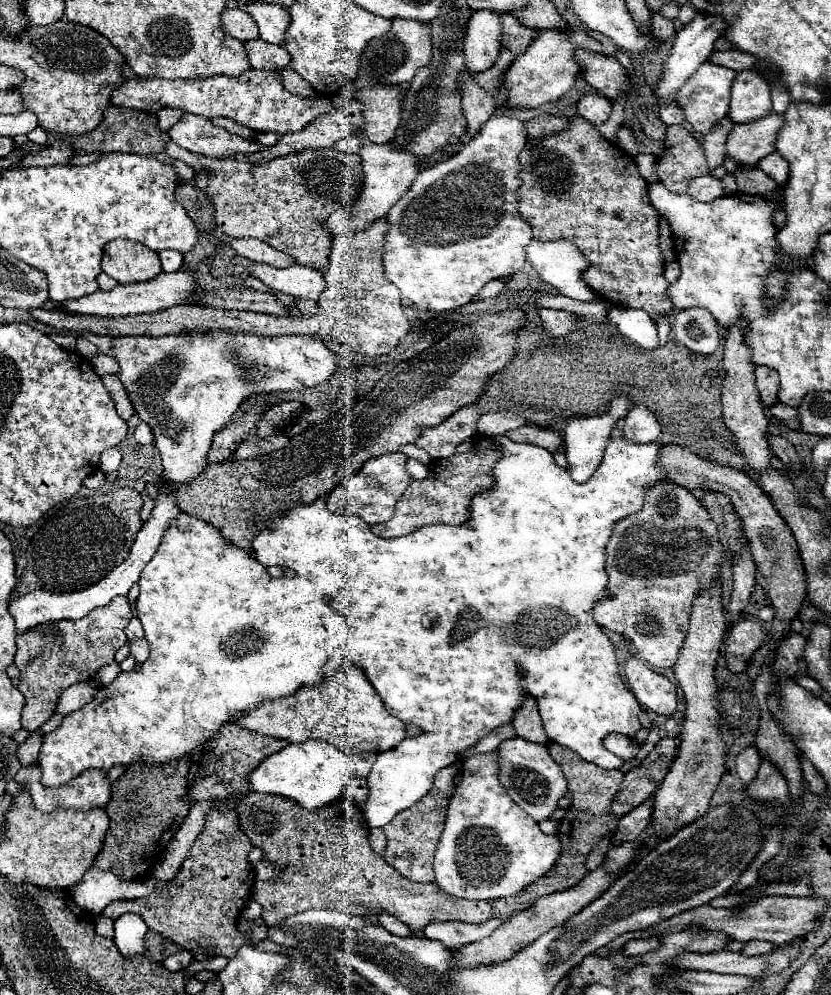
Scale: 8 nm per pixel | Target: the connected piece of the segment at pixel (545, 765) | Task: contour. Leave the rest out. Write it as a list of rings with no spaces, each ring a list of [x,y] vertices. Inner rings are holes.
[[[511,737],[503,741],[497,749],[499,763],[499,781],[511,795],[511,799],[521,805],[535,821],[549,819],[557,801],[567,793],[567,781],[561,773],[561,767],[551,759],[547,745],[533,741],[523,741],[521,737]]]

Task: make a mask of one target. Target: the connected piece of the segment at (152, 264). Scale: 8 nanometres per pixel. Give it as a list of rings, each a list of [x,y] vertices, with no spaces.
[[[115,239],[105,245],[101,269],[121,285],[155,279],[161,273],[161,261],[155,251],[141,243]]]

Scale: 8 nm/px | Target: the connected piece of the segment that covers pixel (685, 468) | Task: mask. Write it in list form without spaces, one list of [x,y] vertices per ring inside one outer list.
[[[665,443],[663,453],[659,453],[659,461],[663,461],[663,469],[667,469],[667,481],[675,481],[687,489],[701,489],[703,499],[711,499],[711,489],[715,489],[721,495],[727,495],[733,507],[737,509],[741,523],[743,523],[743,533],[747,537],[749,547],[753,553],[759,553],[757,549],[763,547],[761,559],[759,561],[759,573],[765,579],[765,589],[767,595],[775,607],[775,619],[769,623],[771,629],[771,641],[769,641],[769,651],[773,651],[775,643],[789,633],[789,623],[797,615],[805,595],[807,595],[807,583],[805,583],[805,569],[799,557],[797,541],[783,521],[779,512],[775,509],[767,493],[761,489],[755,479],[749,479],[745,473],[731,469],[727,465],[719,465],[715,461],[707,461],[707,457],[699,457],[699,453],[691,453],[691,449],[683,449],[681,445]]]

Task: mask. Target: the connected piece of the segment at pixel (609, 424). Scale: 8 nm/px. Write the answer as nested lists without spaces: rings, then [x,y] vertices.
[[[617,397],[611,403],[611,409],[605,415],[569,421],[569,425],[565,429],[563,445],[565,445],[565,455],[567,455],[567,471],[569,471],[569,475],[571,475],[571,479],[575,483],[583,483],[583,481],[587,481],[593,475],[593,471],[597,469],[597,465],[603,459],[603,451],[607,447],[607,441],[609,441],[609,435],[611,435],[613,427],[617,425],[619,419],[623,419],[629,413],[629,409],[631,409],[629,403],[631,403],[629,397]]]

